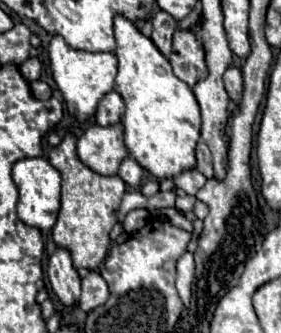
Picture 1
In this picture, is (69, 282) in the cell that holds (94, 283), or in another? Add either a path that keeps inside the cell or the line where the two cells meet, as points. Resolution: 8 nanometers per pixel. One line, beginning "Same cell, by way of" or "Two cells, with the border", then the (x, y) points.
Two cells, with the border (77, 309), (79, 299), (81, 298), (82, 293), (82, 279)

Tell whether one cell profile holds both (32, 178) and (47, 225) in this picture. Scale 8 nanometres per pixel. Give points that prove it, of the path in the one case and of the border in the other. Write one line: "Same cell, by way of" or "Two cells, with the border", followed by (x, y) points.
Same cell, by way of (35, 199), (42, 218)

